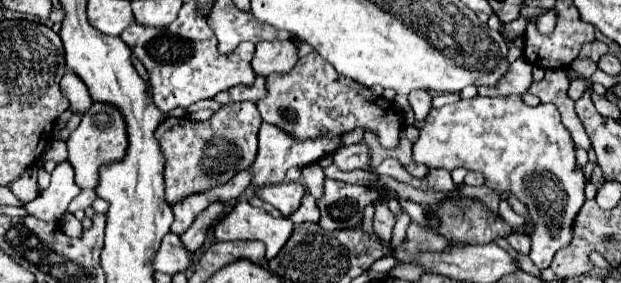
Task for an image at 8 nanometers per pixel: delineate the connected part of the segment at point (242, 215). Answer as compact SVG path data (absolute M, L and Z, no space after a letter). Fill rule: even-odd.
M239 199L237 205L213 225L217 241L257 239L265 243L265 259L273 259L285 245L293 231L293 221L285 217L271 217L265 209L249 205L247 199Z

